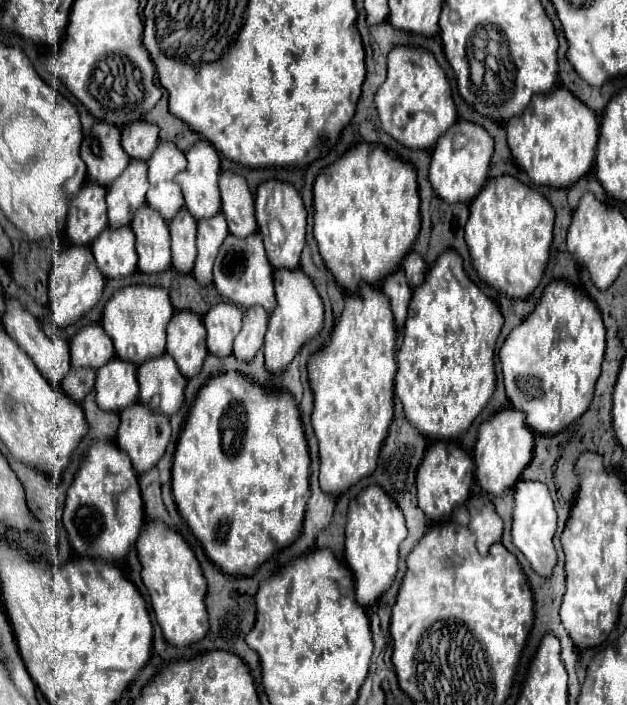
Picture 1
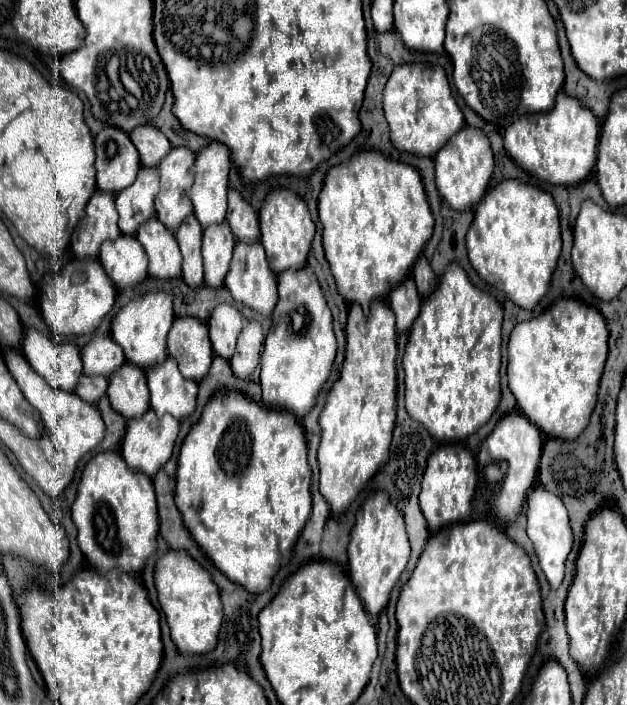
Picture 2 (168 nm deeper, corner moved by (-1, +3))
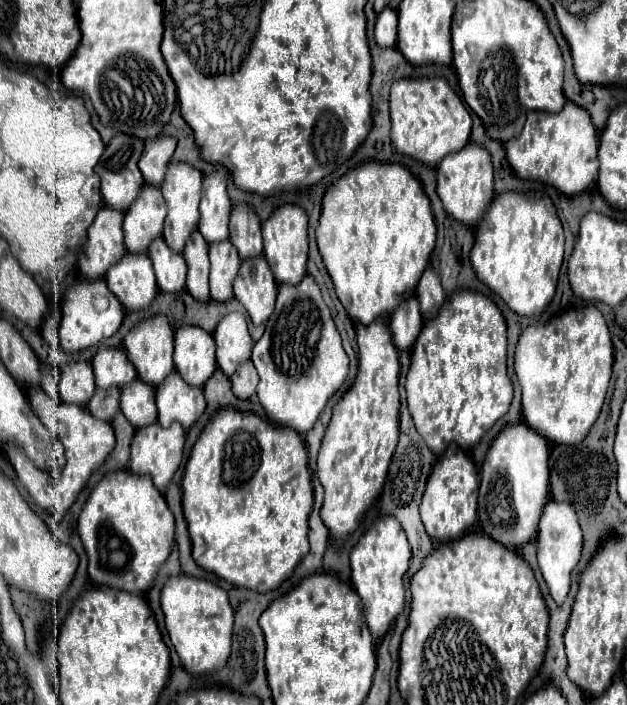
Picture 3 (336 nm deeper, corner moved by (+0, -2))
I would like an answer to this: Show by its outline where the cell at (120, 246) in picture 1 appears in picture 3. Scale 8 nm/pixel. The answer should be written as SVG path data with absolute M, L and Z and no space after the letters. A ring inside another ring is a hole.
M127 252L123 260L115 262L107 270L105 280L111 292L127 310L147 308L157 294L155 274L151 268L151 260L147 260L147 254Z

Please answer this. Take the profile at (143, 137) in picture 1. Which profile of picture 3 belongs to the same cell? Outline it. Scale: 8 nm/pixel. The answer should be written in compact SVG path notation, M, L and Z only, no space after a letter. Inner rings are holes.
M171 136L153 138L145 142L145 150L139 160L139 170L145 176L147 184L161 184L167 164L177 148L177 140Z

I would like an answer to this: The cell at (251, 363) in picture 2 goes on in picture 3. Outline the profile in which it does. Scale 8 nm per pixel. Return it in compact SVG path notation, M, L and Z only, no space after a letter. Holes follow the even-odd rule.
M251 360L239 364L237 372L231 376L231 384L233 384L233 392L239 398L249 398L255 394L259 380L257 380L257 372L255 372L255 366L251 364Z

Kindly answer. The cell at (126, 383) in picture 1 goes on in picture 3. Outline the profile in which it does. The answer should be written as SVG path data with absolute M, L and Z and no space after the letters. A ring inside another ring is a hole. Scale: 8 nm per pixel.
M133 380L121 388L119 410L133 428L155 422L155 388L143 380Z

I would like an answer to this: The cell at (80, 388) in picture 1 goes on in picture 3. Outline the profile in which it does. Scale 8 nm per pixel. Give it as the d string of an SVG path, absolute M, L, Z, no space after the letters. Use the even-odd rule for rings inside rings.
M111 386L109 390L95 388L95 394L91 396L87 410L99 420L111 420L111 416L119 410L119 388L115 386Z

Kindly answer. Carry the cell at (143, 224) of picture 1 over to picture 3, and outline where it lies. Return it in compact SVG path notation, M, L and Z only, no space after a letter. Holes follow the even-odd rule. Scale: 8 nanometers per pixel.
M159 236L149 244L147 256L153 262L157 286L161 292L179 292L185 288L187 264L183 260L183 254L173 252Z

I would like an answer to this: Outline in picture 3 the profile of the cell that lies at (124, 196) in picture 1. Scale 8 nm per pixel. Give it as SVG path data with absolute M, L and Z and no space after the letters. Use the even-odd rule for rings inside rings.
M145 184L139 192L139 196L133 200L133 204L125 210L125 220L123 220L123 234L125 234L125 246L129 252L147 252L147 244L155 238L161 236L163 232L163 220L165 220L165 206L163 206L163 196L157 186Z

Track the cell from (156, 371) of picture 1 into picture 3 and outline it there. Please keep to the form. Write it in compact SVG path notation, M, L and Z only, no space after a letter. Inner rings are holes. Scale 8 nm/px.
M171 372L155 392L157 422L163 428L169 428L171 422L179 422L187 430L207 406L203 400L203 388L187 384L177 372Z

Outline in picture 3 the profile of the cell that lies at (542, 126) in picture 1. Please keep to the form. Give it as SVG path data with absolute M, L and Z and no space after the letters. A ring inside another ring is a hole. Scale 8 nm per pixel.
M567 102L561 112L529 112L519 136L505 142L507 160L523 180L541 180L567 196L581 194L597 178L597 130L587 110Z

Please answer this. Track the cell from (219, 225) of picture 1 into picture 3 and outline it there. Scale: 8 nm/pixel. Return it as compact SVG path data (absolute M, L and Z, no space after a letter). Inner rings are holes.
M221 240L209 244L209 260L211 260L209 274L211 298L217 302L227 302L233 298L231 282L235 278L235 272L239 270L241 258L229 240Z

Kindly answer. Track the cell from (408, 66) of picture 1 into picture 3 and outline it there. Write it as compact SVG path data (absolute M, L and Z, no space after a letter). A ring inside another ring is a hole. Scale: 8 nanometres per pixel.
M401 78L389 94L391 142L399 154L437 166L447 152L459 152L469 142L471 116L445 78Z

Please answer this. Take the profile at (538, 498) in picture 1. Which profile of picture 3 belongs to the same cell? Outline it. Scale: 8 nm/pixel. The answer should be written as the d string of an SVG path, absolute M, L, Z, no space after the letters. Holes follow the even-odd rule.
M549 500L543 508L541 520L539 520L539 532L537 532L537 560L541 574L549 586L549 592L557 604L561 604L569 592L571 584L571 572L575 564L579 562L581 554L581 528L579 528L579 518L571 504L559 504L555 500Z

